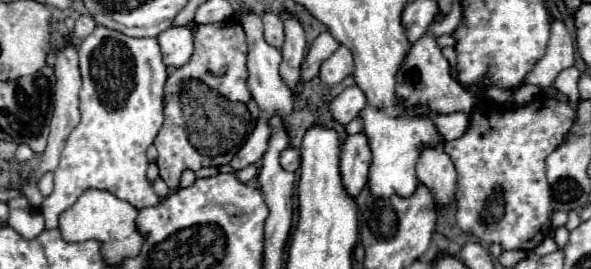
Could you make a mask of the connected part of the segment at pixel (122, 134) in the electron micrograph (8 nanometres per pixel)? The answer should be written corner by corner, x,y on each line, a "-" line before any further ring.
95,27
95,31
89,37
85,37
79,47
79,69
83,77
83,87
79,93
81,123
69,135
67,145
61,153
59,167
53,171
55,175
53,193
45,197
43,205
39,207
45,217
45,229
55,229
59,223
59,215
67,207
71,207
77,201
77,197
89,187
111,191
113,195
129,201
137,209
155,207
161,201
155,195
151,183
145,179
145,171
149,165
145,151
149,145
153,145
163,123
163,85
167,81
167,67
161,59
157,39
155,37
135,39
107,27

